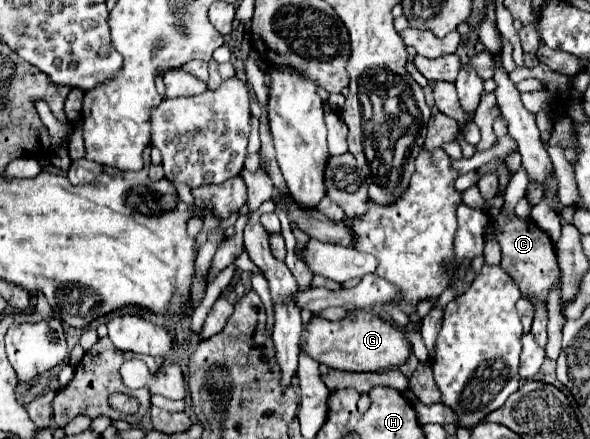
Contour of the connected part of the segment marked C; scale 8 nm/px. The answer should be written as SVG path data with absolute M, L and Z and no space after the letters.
M500 214L496 220L496 234L498 242L502 246L502 266L508 270L512 280L518 284L522 296L528 296L530 302L534 304L534 324L532 324L532 334L540 346L546 346L546 324L548 324L548 310L546 310L546 298L548 292L552 290L552 284L556 284L560 272L558 272L558 262L556 262L556 250L552 240L548 238L546 232L542 232L532 220L504 220L504 214Z

